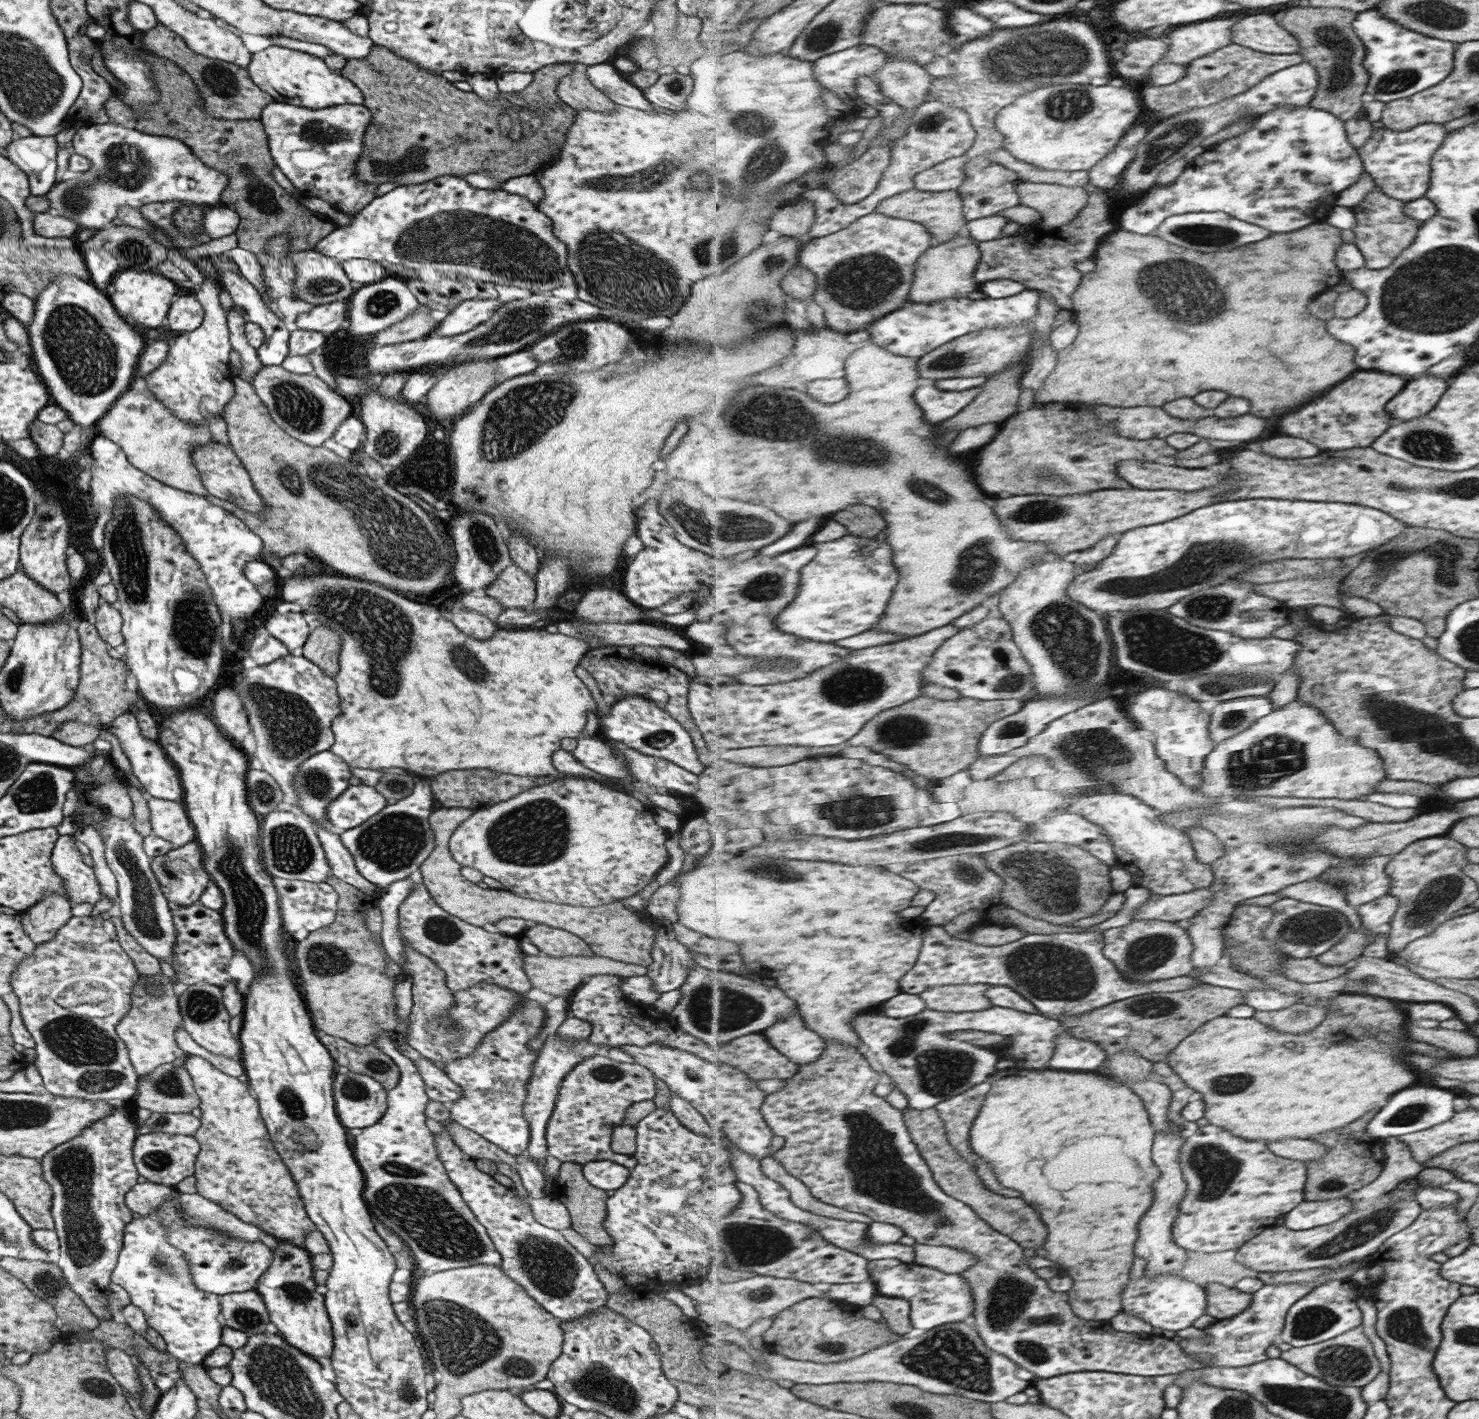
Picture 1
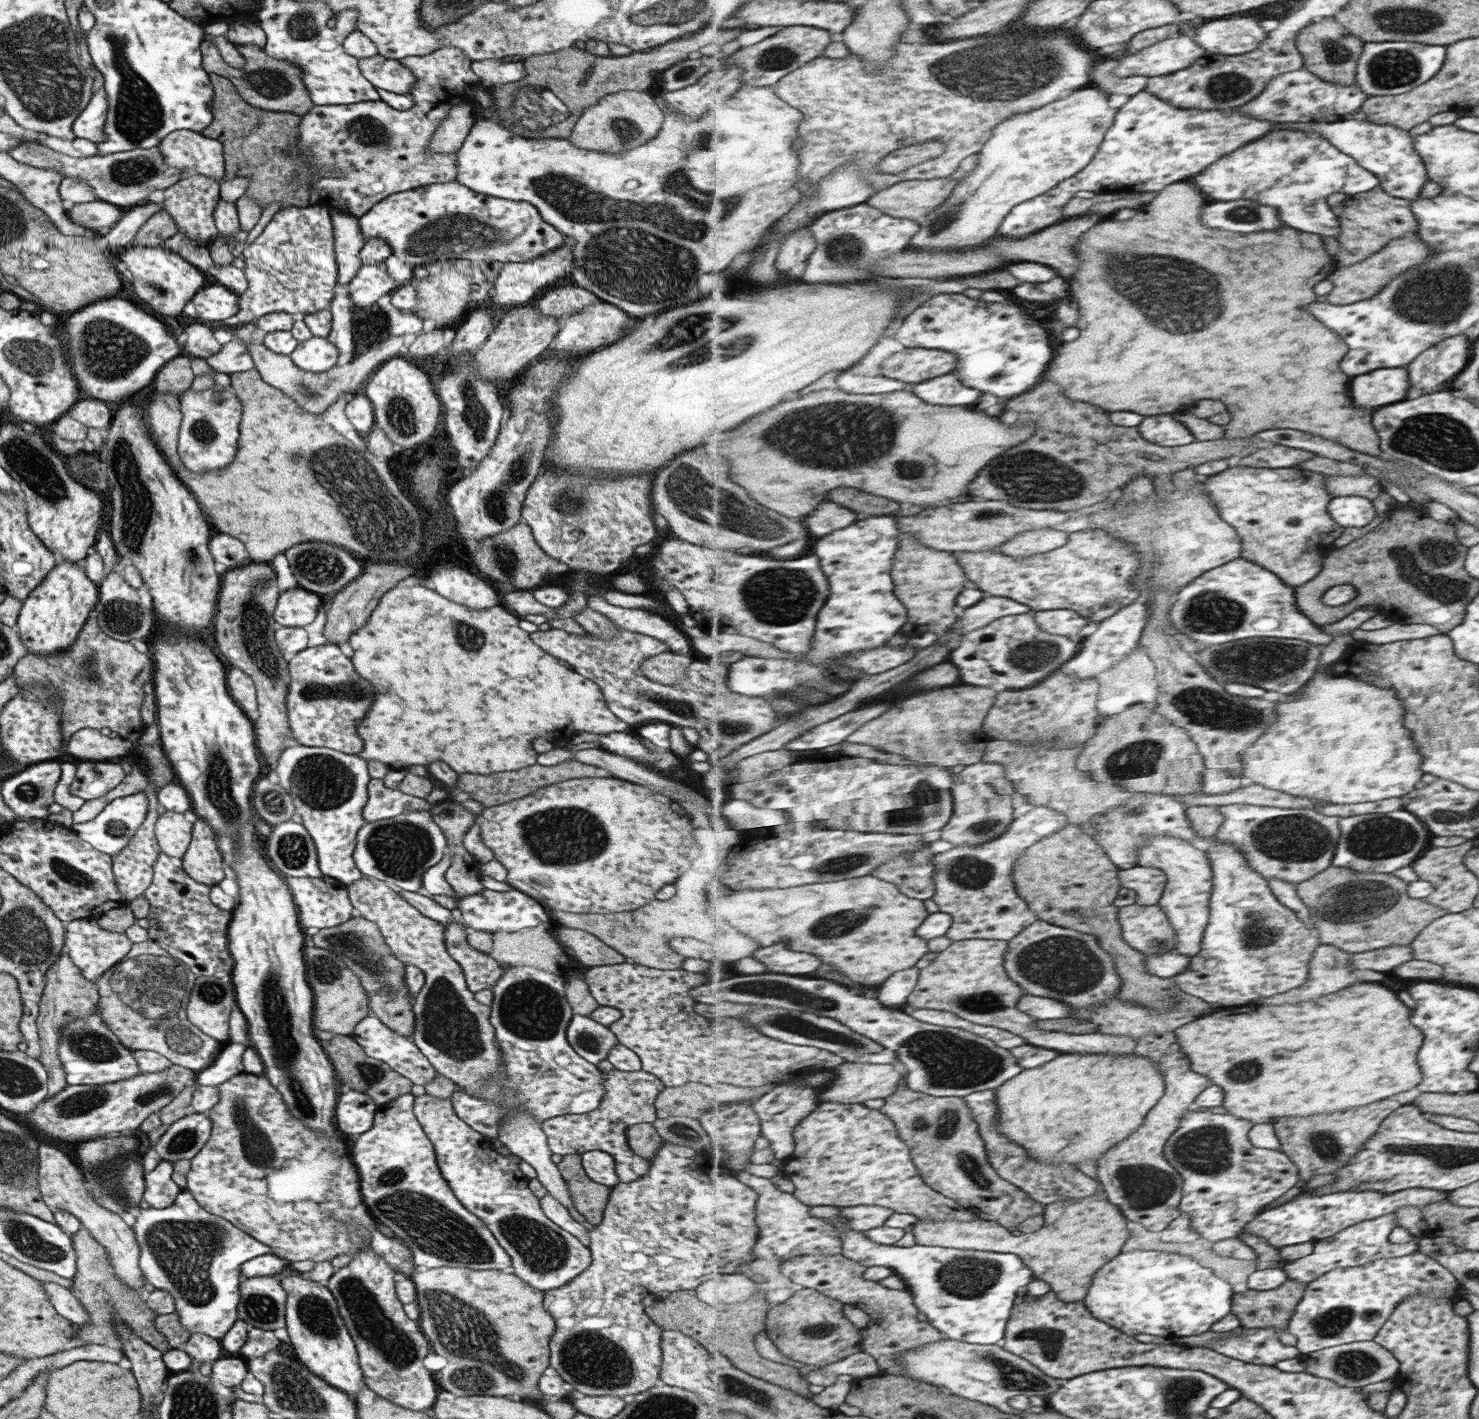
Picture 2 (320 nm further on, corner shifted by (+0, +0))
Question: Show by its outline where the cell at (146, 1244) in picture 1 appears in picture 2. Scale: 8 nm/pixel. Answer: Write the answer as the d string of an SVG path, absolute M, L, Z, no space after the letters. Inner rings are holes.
M185 1190L165 1208L138 1207L131 1228L140 1250L137 1266L155 1290L165 1290L174 1298L179 1324L189 1334L201 1333L221 1340L237 1321L238 1287L242 1279L239 1267L272 1250L228 1220L201 1208Z

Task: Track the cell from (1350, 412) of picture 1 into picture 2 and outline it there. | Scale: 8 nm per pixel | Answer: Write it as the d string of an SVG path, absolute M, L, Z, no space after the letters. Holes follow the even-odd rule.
M1383 368L1363 376L1357 376L1351 384L1355 404L1375 412L1379 406L1387 406L1405 398L1409 388L1407 372L1403 368Z

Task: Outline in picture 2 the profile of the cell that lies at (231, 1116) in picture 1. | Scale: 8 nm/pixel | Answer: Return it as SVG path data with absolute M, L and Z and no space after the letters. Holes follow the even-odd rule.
M239 1073L218 1084L217 1088L219 1100L204 1112L212 1122L210 1135L205 1144L190 1158L190 1167L186 1172L186 1183L183 1190L190 1192L201 1208L215 1216L228 1220L261 1244L266 1244L272 1250L274 1256L285 1260L286 1263L305 1260L314 1263L331 1261L334 1257L337 1257L337 1254L351 1253L351 1255L354 1255L364 1244L369 1244L371 1234L377 1230L377 1227L375 1227L375 1220L370 1216L368 1209L363 1204L362 1196L360 1195L360 1184L358 1183L358 1170L349 1160L345 1144L343 1144L341 1138L320 1135L312 1131L307 1125L302 1125L302 1122L288 1111L278 1090L272 1087L269 1081L260 1076L260 1074Z

